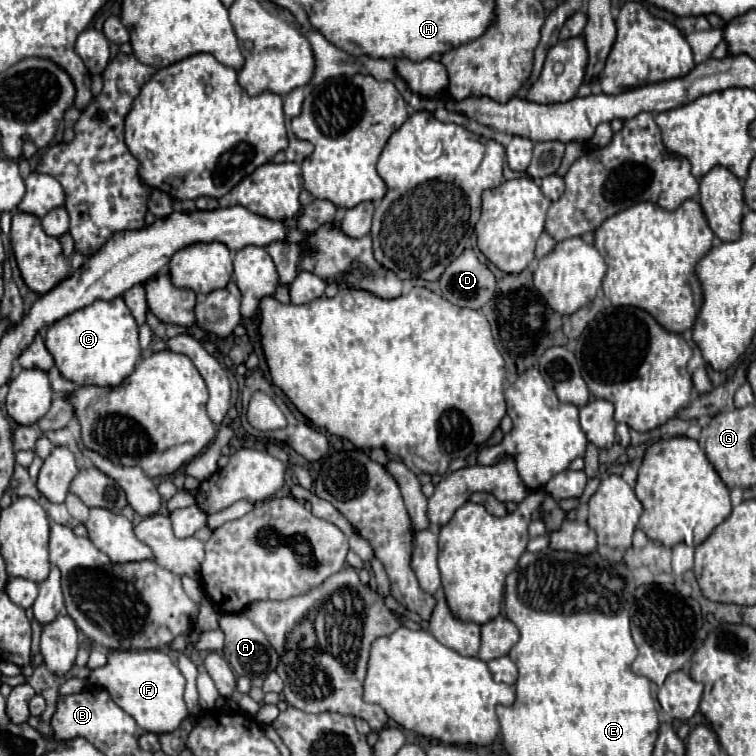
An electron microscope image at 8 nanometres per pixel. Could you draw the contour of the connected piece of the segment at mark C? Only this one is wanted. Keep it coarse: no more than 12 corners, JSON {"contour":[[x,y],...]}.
{"contour":[[121,296],[47,328],[45,346],[77,386],[117,386],[141,358]]}

